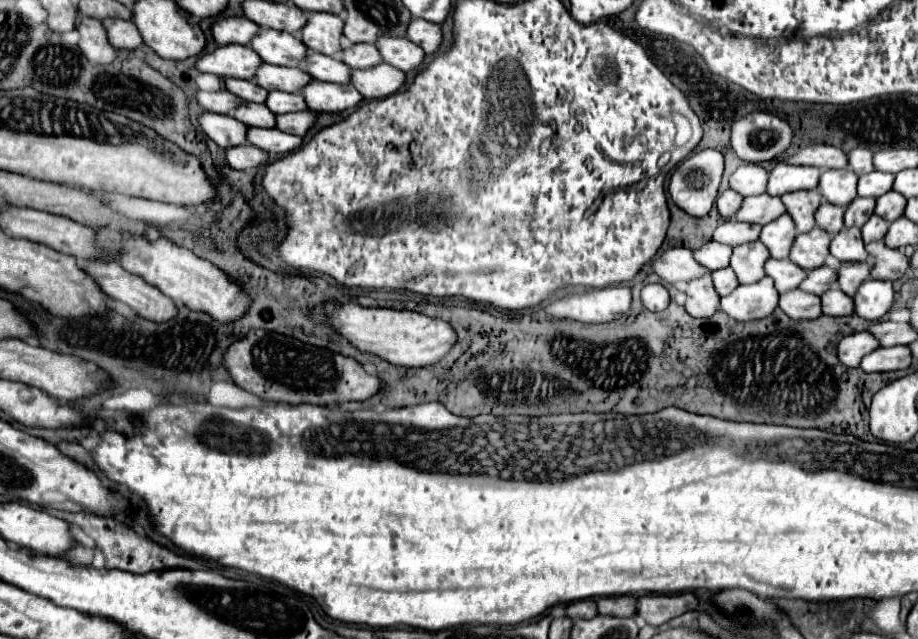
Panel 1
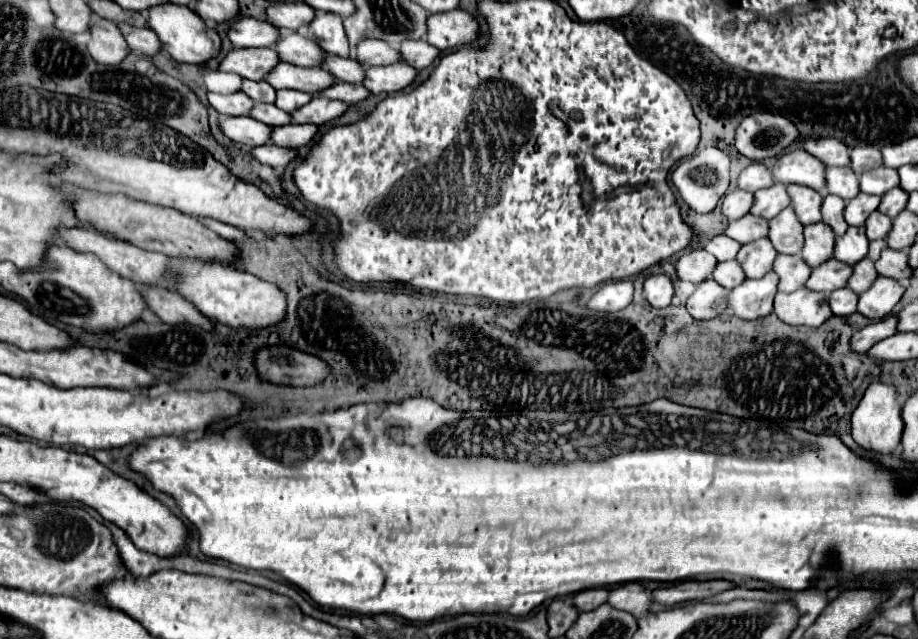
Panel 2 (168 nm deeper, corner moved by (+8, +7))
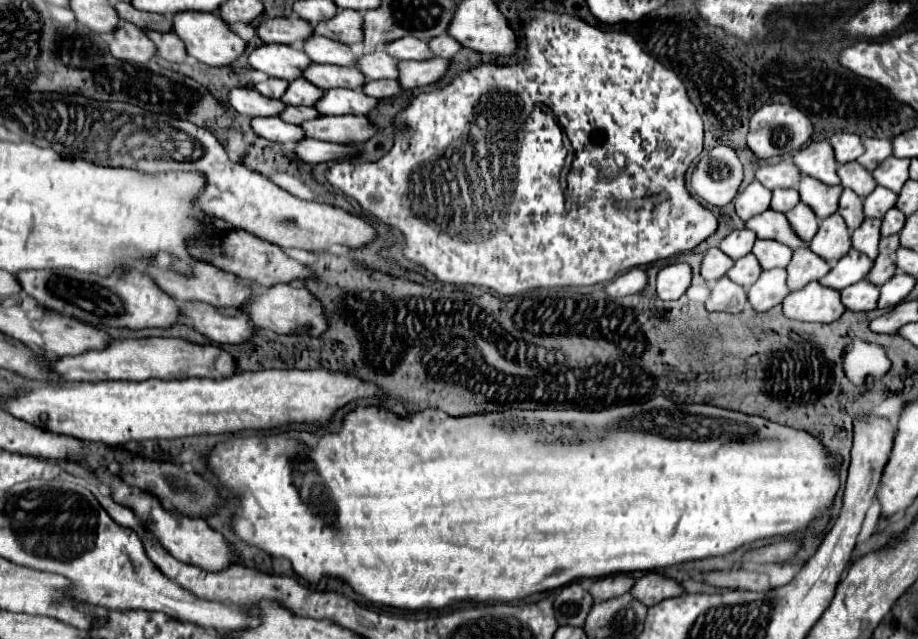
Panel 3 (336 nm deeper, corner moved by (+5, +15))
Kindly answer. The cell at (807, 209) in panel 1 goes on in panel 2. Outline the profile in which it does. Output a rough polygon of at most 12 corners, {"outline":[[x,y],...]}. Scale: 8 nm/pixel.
{"outline":[[788,185],[802,225],[822,221],[822,195],[804,185]]}

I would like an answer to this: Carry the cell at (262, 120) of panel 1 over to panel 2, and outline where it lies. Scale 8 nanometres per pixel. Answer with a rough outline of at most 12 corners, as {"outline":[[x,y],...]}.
{"outline":[[256,103],[250,117],[272,125],[292,123],[292,115],[276,105]]}

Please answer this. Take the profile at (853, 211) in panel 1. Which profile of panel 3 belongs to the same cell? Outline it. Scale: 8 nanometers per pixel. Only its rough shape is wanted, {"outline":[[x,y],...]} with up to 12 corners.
{"outline":[[875,187],[863,199],[865,217],[881,219],[895,207],[891,189]]}

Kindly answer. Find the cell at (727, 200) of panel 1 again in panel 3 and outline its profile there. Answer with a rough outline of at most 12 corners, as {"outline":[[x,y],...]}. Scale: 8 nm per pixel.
{"outline":[[759,181],[735,197],[743,221],[769,209],[771,191]]}

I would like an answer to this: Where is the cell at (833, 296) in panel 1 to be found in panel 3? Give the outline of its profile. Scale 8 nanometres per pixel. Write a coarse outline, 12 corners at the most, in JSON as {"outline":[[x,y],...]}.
{"outline":[[859,281],[841,291],[849,311],[871,311],[879,287]]}

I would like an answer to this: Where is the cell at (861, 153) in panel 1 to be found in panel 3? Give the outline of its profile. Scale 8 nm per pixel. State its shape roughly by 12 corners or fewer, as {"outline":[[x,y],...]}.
{"outline":[[863,139],[867,171],[891,155],[889,139]]}

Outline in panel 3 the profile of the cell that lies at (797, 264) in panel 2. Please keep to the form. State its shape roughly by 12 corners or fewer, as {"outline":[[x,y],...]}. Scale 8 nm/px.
{"outline":[[809,247],[793,251],[787,287],[819,281],[831,267]]}

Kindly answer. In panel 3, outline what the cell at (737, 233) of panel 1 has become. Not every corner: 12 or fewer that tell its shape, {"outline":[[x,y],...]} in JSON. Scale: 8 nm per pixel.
{"outline":[[767,209],[745,227],[759,239],[775,239],[791,249],[805,247],[787,227],[783,213]]}

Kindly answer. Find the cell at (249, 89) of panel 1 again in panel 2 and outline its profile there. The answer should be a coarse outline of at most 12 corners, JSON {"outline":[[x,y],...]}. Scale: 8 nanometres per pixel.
{"outline":[[246,79],[242,91],[256,103],[274,103],[276,89]]}

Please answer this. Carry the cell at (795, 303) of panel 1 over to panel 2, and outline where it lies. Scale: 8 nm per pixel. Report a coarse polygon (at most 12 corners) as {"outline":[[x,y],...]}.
{"outline":[[778,293],[774,313],[788,325],[820,327],[834,313],[828,295]]}

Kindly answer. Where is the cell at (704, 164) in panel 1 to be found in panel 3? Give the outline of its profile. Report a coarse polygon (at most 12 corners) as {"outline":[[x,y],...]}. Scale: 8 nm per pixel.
{"outline":[[727,145],[703,153],[691,189],[705,203],[727,205],[743,181]]}

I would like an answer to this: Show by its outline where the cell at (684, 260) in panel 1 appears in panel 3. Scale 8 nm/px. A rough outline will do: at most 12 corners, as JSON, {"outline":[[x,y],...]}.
{"outline":[[711,247],[701,261],[701,275],[715,283],[733,265],[721,249]]}

